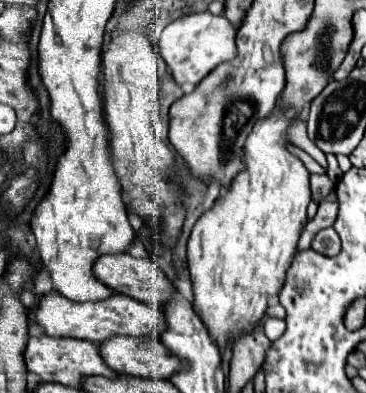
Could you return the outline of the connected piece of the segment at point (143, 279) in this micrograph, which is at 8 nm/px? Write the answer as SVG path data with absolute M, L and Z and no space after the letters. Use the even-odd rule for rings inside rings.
M112 254L112 256L100 256L94 264L94 274L98 280L102 280L108 288L112 288L118 294L126 294L130 298L148 302L156 308L164 308L164 300L168 300L168 296L172 296L172 292L176 292L172 280L150 260L150 258L132 258L130 254ZM150 290L154 290L154 294L148 294Z

